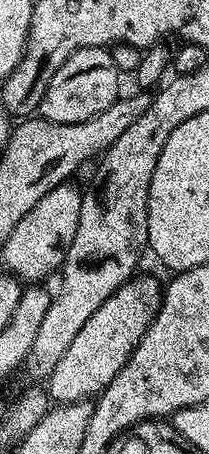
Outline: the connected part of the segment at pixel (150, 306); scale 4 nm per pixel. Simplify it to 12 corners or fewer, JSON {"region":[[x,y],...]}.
{"region":[[135,274],[52,369],[55,404],[102,394],[161,307],[163,284]]}

